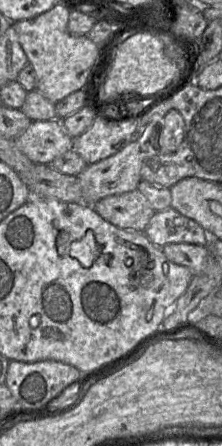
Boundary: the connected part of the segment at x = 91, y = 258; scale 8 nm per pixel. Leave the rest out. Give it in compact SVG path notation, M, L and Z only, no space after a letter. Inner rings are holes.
M87 231L81 240L74 242L70 242L66 232L61 232L57 237L57 250L61 256L75 258L84 268L90 268L100 254L93 231Z

